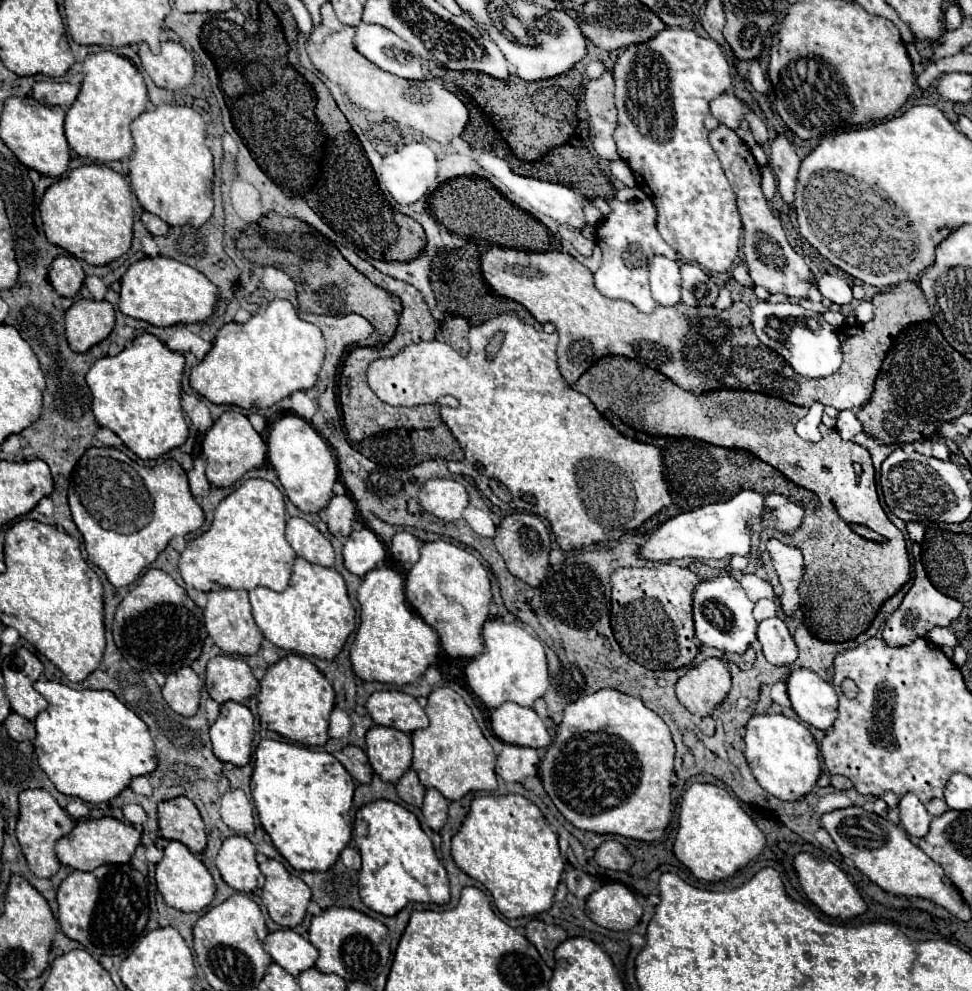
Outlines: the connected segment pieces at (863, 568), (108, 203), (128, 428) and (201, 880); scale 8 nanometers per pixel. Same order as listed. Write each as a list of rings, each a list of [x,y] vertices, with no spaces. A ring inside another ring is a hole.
[[[603,357],[591,369],[587,369],[573,387],[575,391],[587,395],[599,413],[609,409],[625,425],[635,427],[637,431],[649,433],[653,437],[691,437],[691,439],[701,439],[705,443],[727,447],[727,449],[751,451],[761,461],[779,469],[793,483],[817,493],[817,497],[821,499],[821,507],[811,517],[805,517],[803,525],[793,535],[783,535],[777,529],[763,531],[763,539],[775,537],[785,545],[801,549],[805,557],[805,575],[799,585],[799,595],[803,599],[803,615],[805,615],[803,621],[817,639],[849,641],[865,633],[871,621],[877,617],[883,603],[895,593],[899,593],[899,589],[909,581],[911,569],[909,569],[905,539],[903,539],[903,533],[887,519],[877,497],[875,471],[873,471],[873,463],[867,449],[863,449],[861,445],[853,441],[841,439],[841,435],[835,429],[827,429],[827,427],[823,427],[823,439],[819,443],[803,441],[795,433],[795,423],[807,415],[805,407],[799,407],[799,405],[793,405],[763,393],[735,391],[735,389],[719,389],[719,391],[707,391],[707,393],[695,395],[677,387],[663,373],[627,357]],[[853,463],[859,463],[863,467],[861,477],[857,477]],[[851,523],[865,525],[871,531],[877,531],[881,537],[885,537],[885,541],[879,543],[879,541],[871,541],[857,535],[851,529]]]
[[[93,163],[73,169],[67,177],[59,179],[45,191],[39,211],[47,239],[89,265],[107,265],[119,259],[131,247],[131,189],[123,175],[109,167]]]
[[[143,333],[115,357],[99,359],[87,373],[93,393],[93,415],[101,427],[115,431],[141,459],[157,459],[185,443],[189,434],[181,409],[185,357],[167,349],[155,335]]]
[[[169,841],[163,859],[157,863],[155,879],[165,903],[179,911],[201,911],[207,905],[211,905],[215,897],[215,881],[211,873],[201,863],[201,859],[197,859],[181,841]]]

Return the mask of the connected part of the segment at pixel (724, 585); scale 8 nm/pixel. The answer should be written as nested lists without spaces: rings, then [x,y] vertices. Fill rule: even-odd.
[[[721,575],[713,581],[703,581],[701,585],[697,585],[693,595],[693,617],[697,639],[725,653],[745,653],[747,647],[757,639],[753,601],[745,595],[741,583],[731,575]]]

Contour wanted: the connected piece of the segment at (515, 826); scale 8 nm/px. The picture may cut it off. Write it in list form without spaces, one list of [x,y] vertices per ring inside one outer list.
[[[481,795],[471,801],[469,815],[459,833],[451,841],[451,855],[459,869],[481,881],[493,895],[503,917],[527,917],[547,911],[553,905],[553,895],[563,875],[563,859],[557,845],[557,835],[549,829],[541,809],[523,795]]]

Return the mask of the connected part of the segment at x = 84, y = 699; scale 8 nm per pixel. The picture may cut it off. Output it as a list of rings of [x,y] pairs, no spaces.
[[[35,681],[35,689],[47,699],[49,707],[41,711],[35,719],[35,739],[33,745],[38,765],[53,781],[53,785],[69,795],[79,797],[87,803],[103,803],[117,797],[123,789],[129,787],[133,777],[149,775],[157,767],[155,743],[143,719],[139,719],[131,709],[127,709],[111,691],[95,689],[71,689],[55,681]]]

